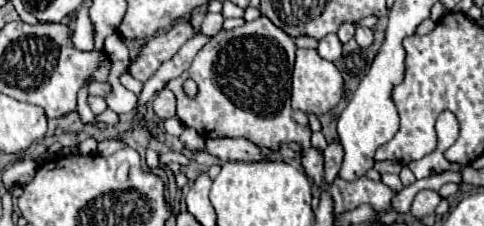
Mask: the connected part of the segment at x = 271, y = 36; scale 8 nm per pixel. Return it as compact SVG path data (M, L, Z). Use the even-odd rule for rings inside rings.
M260 16L252 22L246 22L240 28L234 30L220 30L216 36L210 38L210 42L196 54L192 66L180 74L178 78L168 82L168 88L176 94L178 100L178 118L194 128L202 138L248 138L260 148L278 150L278 144L282 140L286 142L300 142L304 146L302 152L302 166L308 176L314 178L318 186L322 186L322 166L324 158L320 150L310 148L310 128L308 115L302 111L293 111L290 108L290 78L294 68L294 38L290 38L286 32L282 32L278 26L274 26L266 16ZM186 80L194 80L198 84L198 92L202 98L190 98L182 84Z

